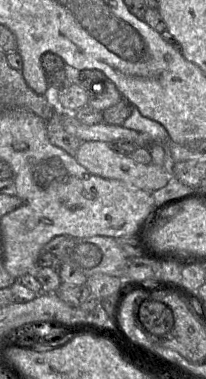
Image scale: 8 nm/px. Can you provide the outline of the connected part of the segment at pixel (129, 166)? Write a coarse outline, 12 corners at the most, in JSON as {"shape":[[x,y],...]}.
{"shape":[[82,141],[76,160],[94,175],[154,192],[172,173],[103,141]]}

